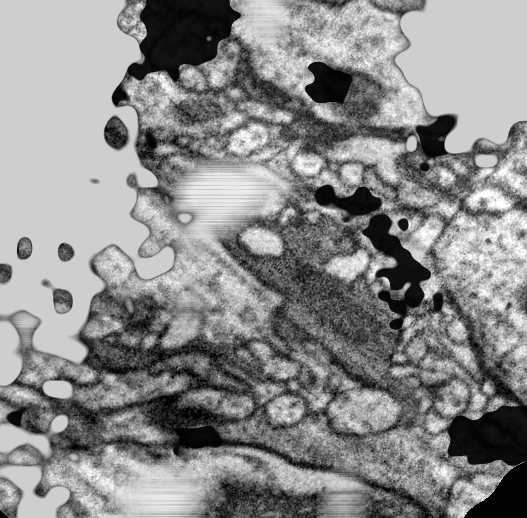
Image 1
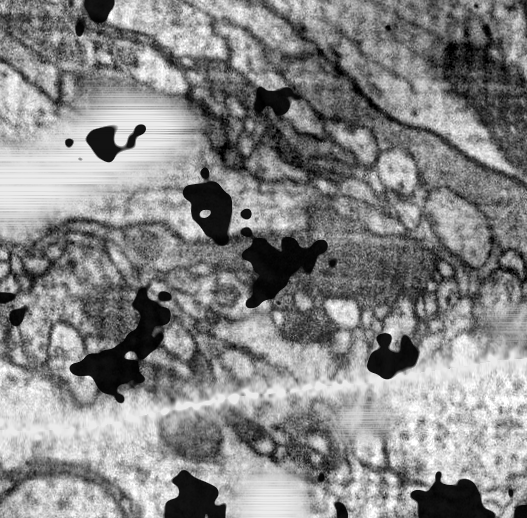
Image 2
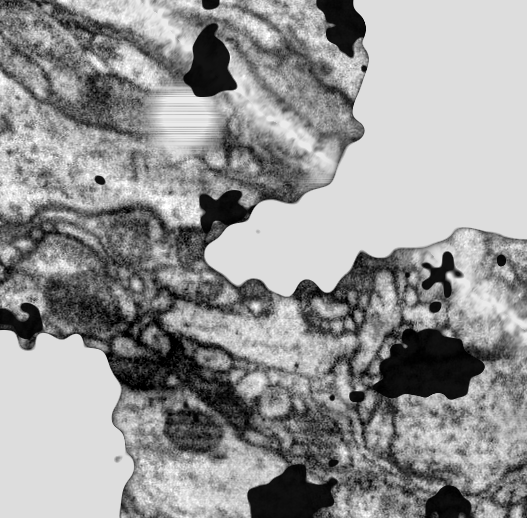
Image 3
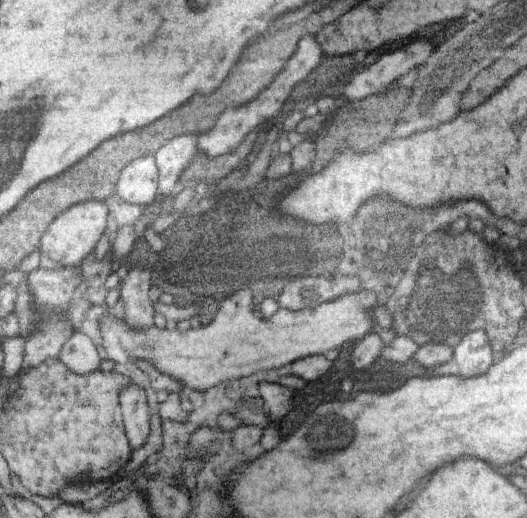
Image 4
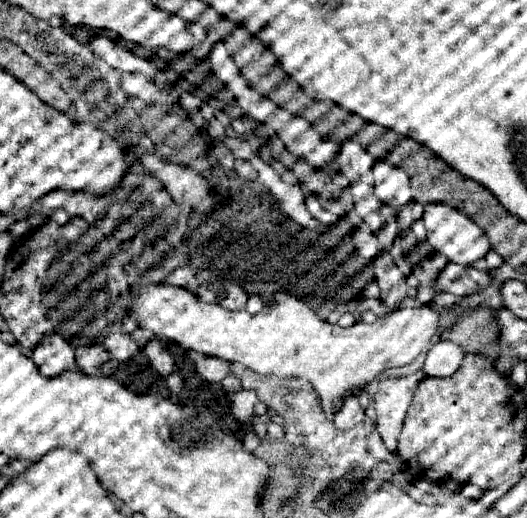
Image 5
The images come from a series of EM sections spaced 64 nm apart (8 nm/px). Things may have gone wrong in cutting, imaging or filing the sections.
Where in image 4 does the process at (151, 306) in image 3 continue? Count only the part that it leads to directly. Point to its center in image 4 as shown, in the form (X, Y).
(382, 319)

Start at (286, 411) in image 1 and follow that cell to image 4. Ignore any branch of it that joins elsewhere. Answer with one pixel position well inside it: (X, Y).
(138, 184)

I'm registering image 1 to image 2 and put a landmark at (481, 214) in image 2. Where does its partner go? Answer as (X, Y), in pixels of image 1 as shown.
(380, 434)

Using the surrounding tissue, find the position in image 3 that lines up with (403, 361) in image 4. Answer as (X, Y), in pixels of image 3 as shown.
(117, 356)

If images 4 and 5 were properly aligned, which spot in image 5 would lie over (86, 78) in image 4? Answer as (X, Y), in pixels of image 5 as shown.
(440, 78)

